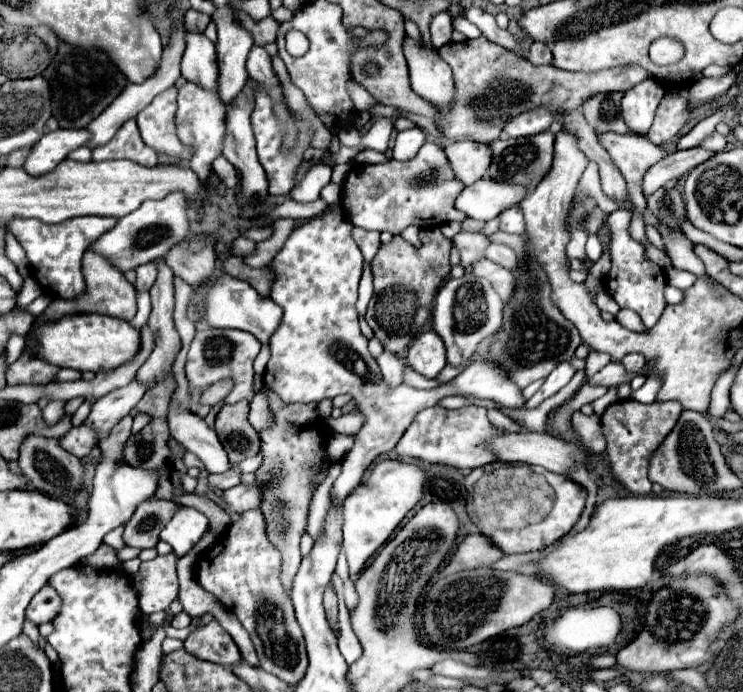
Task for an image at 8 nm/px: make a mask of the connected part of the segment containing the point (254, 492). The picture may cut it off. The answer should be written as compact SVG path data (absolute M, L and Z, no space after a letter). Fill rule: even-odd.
M254 480L252 484L238 484L238 486L230 488L230 490L226 490L222 498L228 502L232 512L240 514L242 510L250 510L250 508L258 508L260 506L262 488Z

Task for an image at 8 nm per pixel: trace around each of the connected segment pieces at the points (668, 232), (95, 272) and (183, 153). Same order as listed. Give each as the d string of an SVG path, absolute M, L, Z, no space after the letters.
M648 210L644 212L644 220L646 220L646 224L652 224L652 226L656 226L660 230L660 234L662 234L662 238L666 242L666 248L668 248L666 252L668 252L674 268L688 270L688 272L692 272L696 276L702 276L702 278L710 280L708 274L706 274L706 270L704 270L704 266L702 266L702 260L692 250L694 244L690 244L690 240L686 236L678 234L676 230L668 228L668 226L662 226Z
M92 250L84 252L84 280L86 280L86 292L74 300L54 300L42 316L36 318L36 322L42 320L54 320L54 318L62 318L66 314L74 314L74 312L98 312L98 314L106 314L106 316L114 316L114 318L122 318L122 320L132 320L136 314L136 290L134 286L124 278L124 274L120 274L116 270L116 266L112 266L110 258L96 254Z
M168 88L162 94L158 94L138 116L138 128L142 134L142 140L154 148L158 154L168 154L180 160L190 158L188 146L182 146L176 136L174 126L174 114L176 114L176 88Z

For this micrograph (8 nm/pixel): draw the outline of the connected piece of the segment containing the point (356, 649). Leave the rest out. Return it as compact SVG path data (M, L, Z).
M334 576L332 582L334 582L334 588L336 588L338 597L338 625L340 628L338 644L340 644L340 652L342 652L344 660L346 660L348 664L352 664L352 662L356 662L356 660L362 656L362 646L360 646L356 634L352 632L352 628L350 628L348 622L346 622L346 618L348 618L348 608L346 608L343 596L344 583L338 576Z

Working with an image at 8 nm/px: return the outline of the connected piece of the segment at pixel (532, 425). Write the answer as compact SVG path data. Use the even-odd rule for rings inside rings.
M578 370L578 372L572 376L572 380L570 380L568 386L564 386L556 396L544 400L538 408L532 408L532 410L528 410L528 408L504 408L504 406L496 404L494 400L482 400L482 398L476 398L476 396L464 396L464 398L468 398L468 400L470 400L472 404L476 404L476 406L500 410L502 414L510 416L514 422L520 422L520 424L522 424L526 430L530 430L530 432L548 434L548 430L546 430L546 416L548 416L548 412L554 410L556 406L564 404L568 398L572 398L582 384L584 384L584 372Z

